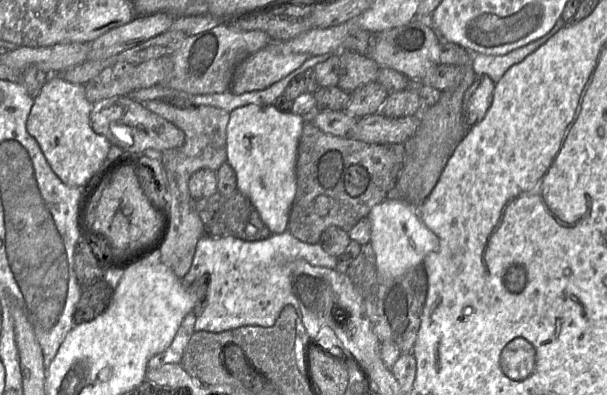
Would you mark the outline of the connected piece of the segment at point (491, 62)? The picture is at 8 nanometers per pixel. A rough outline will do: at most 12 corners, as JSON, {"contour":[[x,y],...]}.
{"contour":[[566,21],[545,36],[507,54],[473,54],[476,75],[497,83],[513,65],[541,47]]}

